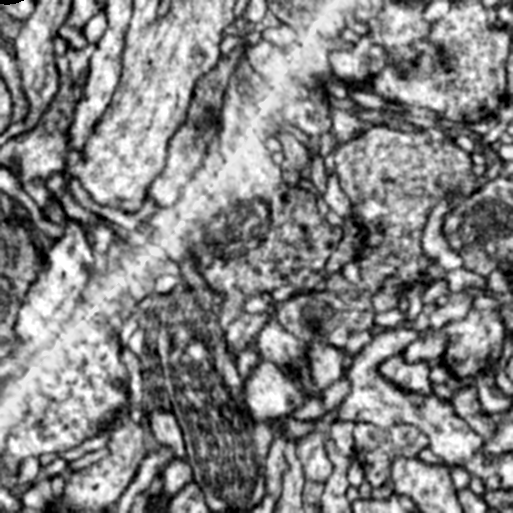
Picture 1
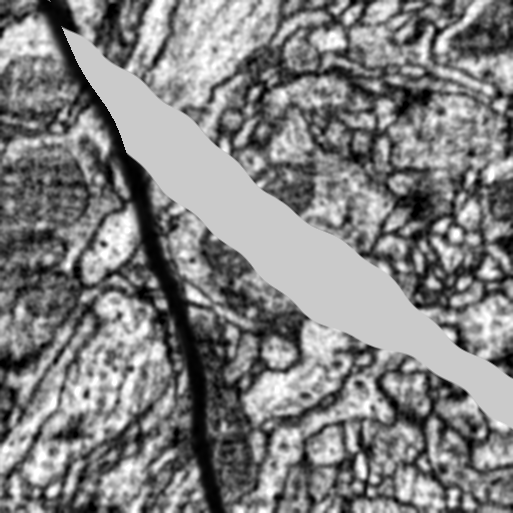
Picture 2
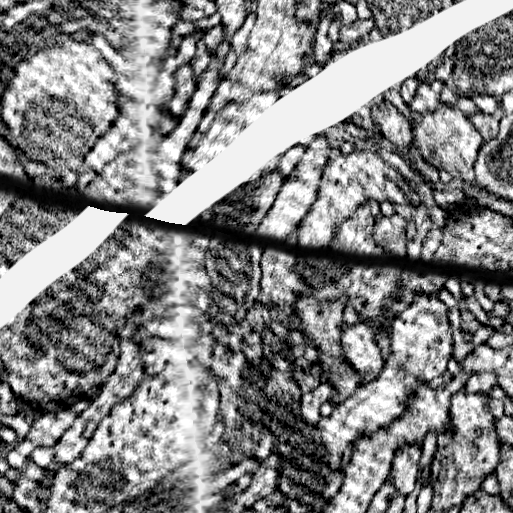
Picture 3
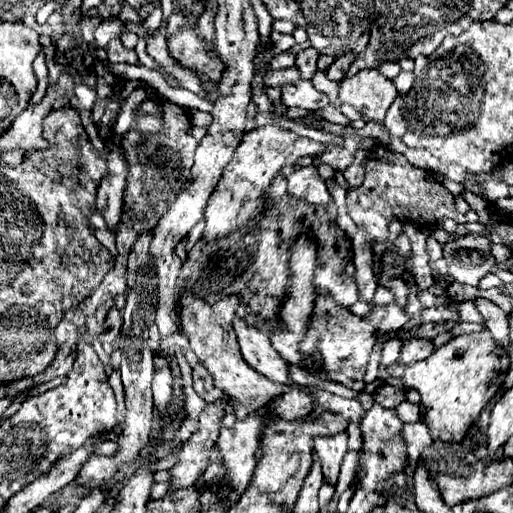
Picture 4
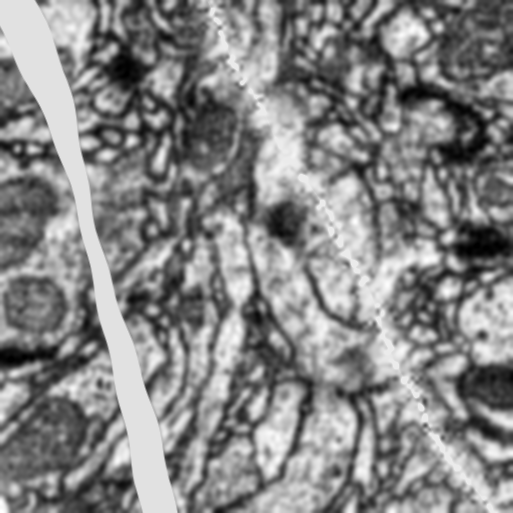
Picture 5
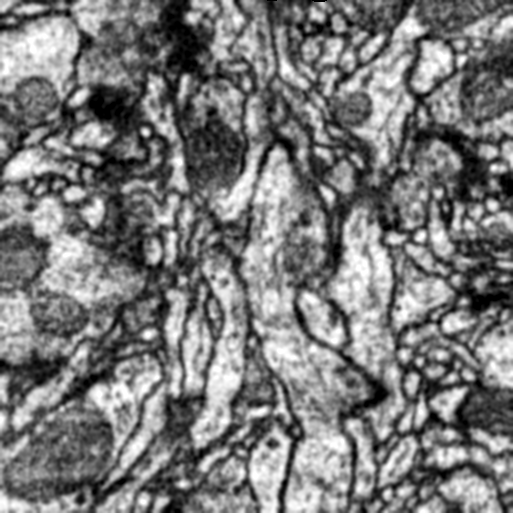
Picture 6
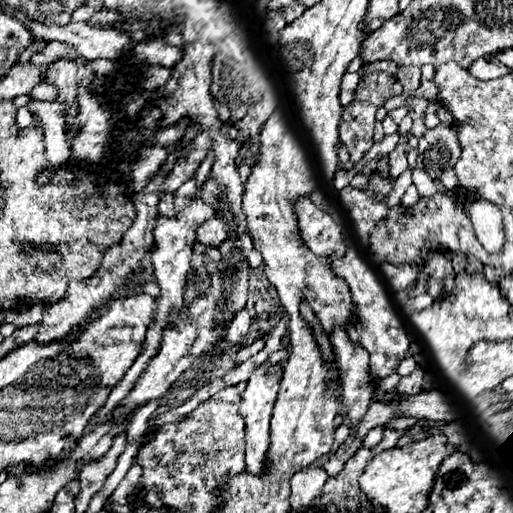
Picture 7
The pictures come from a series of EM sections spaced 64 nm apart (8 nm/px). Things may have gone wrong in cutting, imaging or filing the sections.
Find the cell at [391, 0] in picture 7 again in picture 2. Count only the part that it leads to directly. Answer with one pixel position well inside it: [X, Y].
[370, 47]

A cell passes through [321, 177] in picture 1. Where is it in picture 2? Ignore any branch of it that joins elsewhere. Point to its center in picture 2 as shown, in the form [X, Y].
[361, 142]

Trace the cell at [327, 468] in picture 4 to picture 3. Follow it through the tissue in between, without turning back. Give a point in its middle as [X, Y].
[406, 469]

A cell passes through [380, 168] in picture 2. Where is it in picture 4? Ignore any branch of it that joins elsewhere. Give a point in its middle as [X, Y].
[355, 176]

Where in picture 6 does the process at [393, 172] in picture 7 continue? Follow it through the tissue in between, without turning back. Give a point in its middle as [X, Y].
[418, 294]

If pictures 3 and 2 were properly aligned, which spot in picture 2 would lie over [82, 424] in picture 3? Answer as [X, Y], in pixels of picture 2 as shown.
[54, 371]

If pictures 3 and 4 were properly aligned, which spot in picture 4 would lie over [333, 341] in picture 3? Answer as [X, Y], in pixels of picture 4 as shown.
[227, 353]

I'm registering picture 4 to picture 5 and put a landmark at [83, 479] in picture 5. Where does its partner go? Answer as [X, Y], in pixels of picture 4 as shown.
[45, 495]

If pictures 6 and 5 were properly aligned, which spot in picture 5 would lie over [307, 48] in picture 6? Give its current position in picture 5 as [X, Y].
[297, 2]

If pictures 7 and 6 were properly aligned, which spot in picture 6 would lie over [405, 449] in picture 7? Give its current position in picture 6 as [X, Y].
[412, 511]

